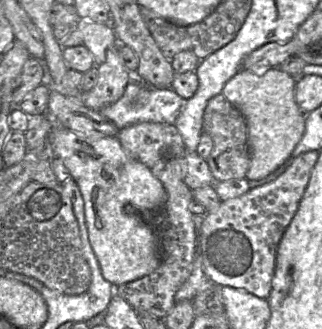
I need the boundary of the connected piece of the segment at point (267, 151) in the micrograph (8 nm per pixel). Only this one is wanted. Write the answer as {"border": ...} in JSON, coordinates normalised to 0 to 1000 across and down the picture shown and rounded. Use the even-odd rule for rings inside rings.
{"border":[[[863,204],[752,210],[693,264],[689,286],[758,353],[770,383],[780,492],[764,544],[807,547],[866,511],[904,471],[947,398],[950,350],[916,301],[919,237]]]}

